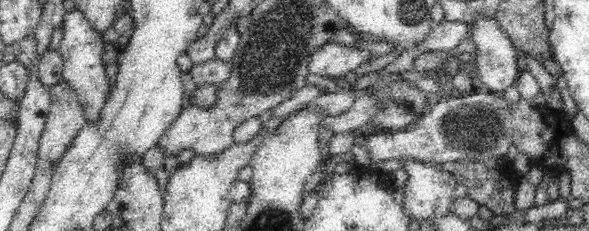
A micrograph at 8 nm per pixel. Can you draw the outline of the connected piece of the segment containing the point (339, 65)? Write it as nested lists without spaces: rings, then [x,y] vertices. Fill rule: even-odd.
[[[327,42],[327,44],[323,45],[322,47],[317,47],[313,52],[310,52],[310,55],[309,55],[309,73],[310,74],[318,74],[319,76],[327,76],[327,77],[337,77],[338,78],[345,78],[346,74],[349,73],[349,72],[354,72],[361,63],[367,61],[369,62],[369,60],[371,60],[372,57],[377,57],[377,56],[372,56],[372,54],[370,54],[370,52],[367,52],[367,50],[361,50],[360,48],[352,48],[352,46],[345,46],[341,43],[330,43],[330,42]]]

